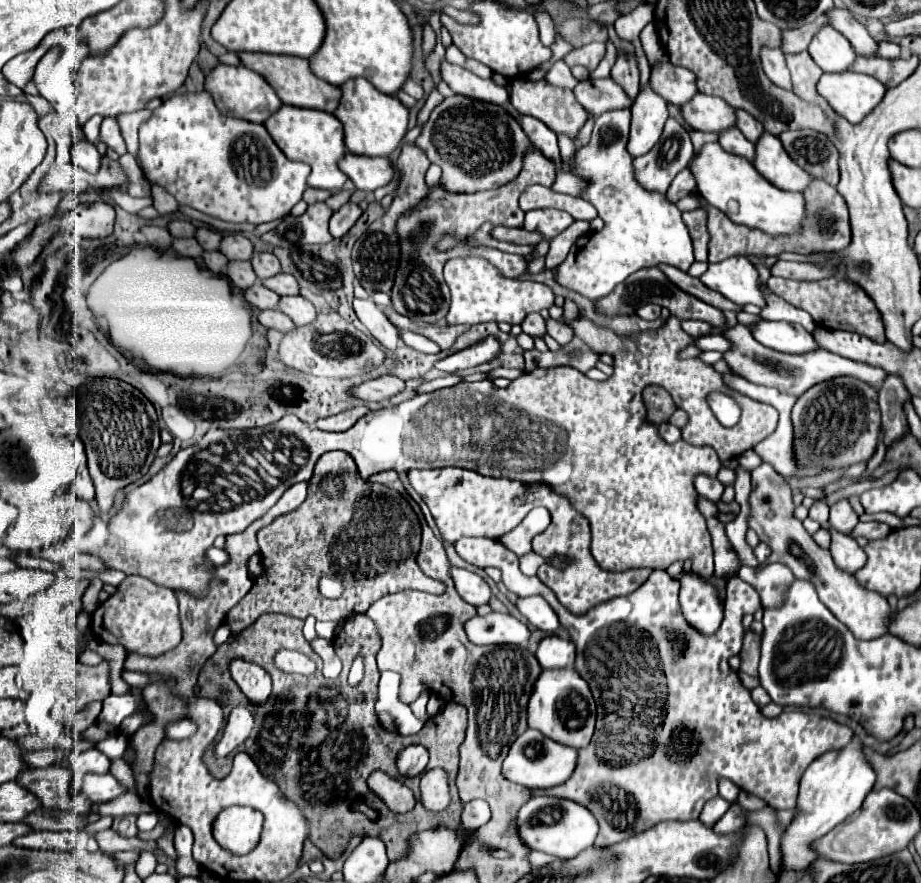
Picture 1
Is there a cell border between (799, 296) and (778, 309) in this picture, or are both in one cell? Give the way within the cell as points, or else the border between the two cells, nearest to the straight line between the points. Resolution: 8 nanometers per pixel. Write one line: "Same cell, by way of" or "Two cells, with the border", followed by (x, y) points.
Two cells, with the border (772, 293), (793, 304), (796, 308), (809, 312), (818, 326)

